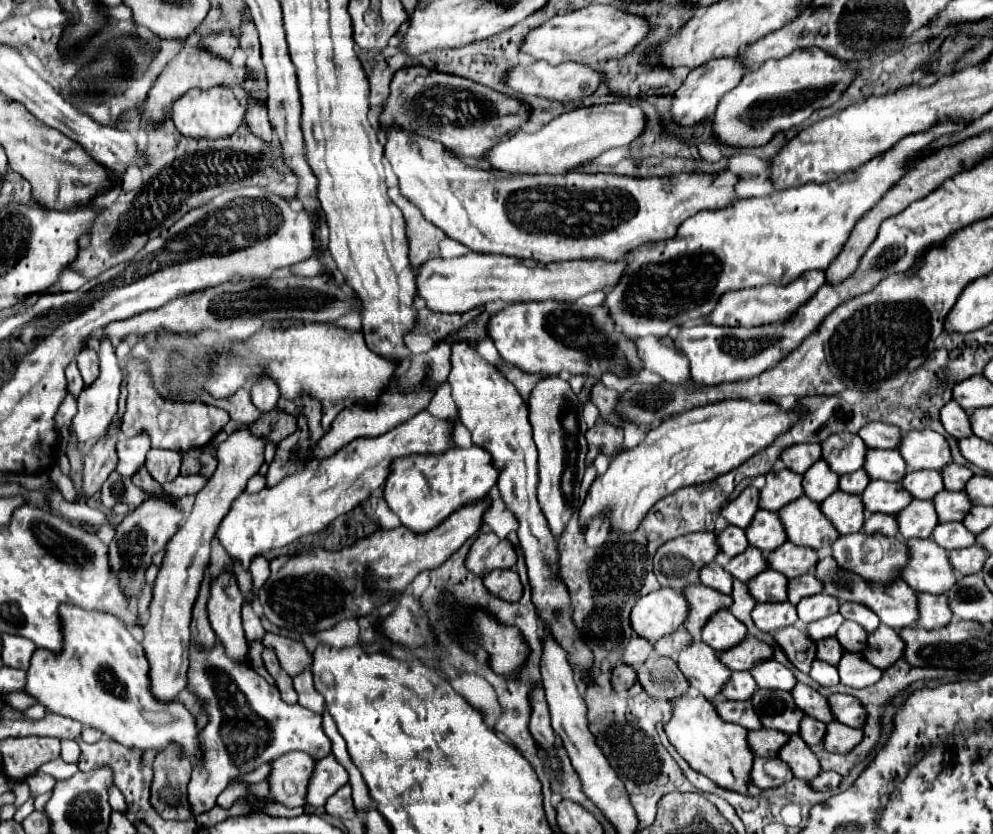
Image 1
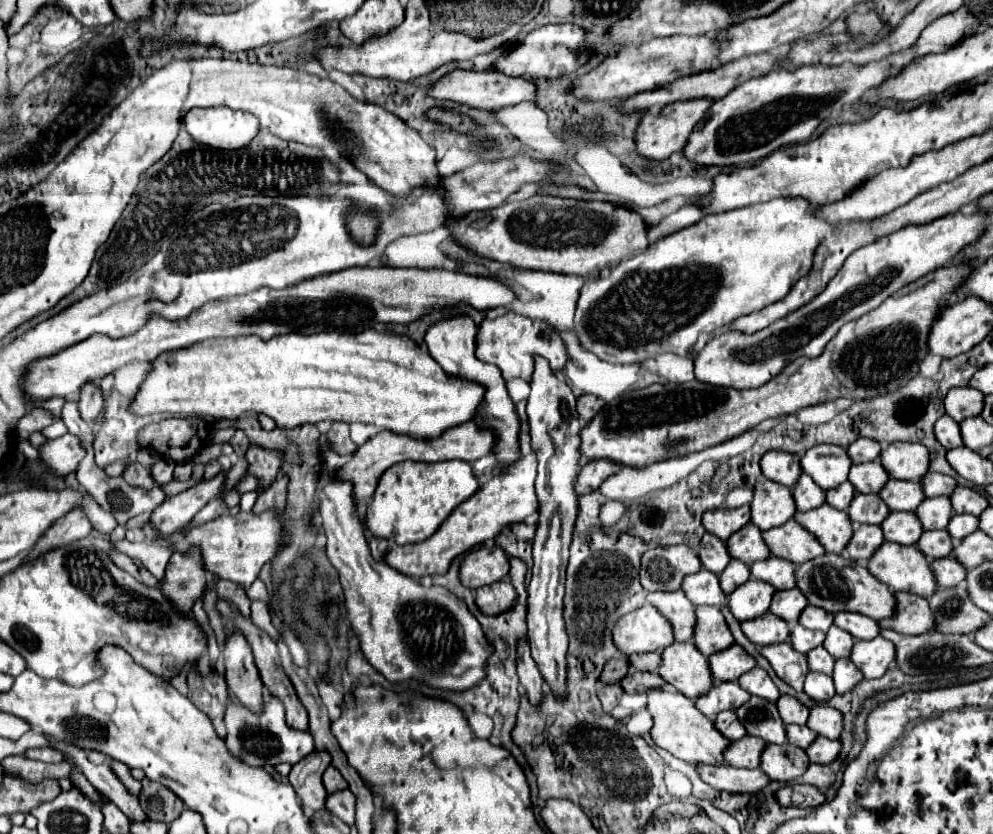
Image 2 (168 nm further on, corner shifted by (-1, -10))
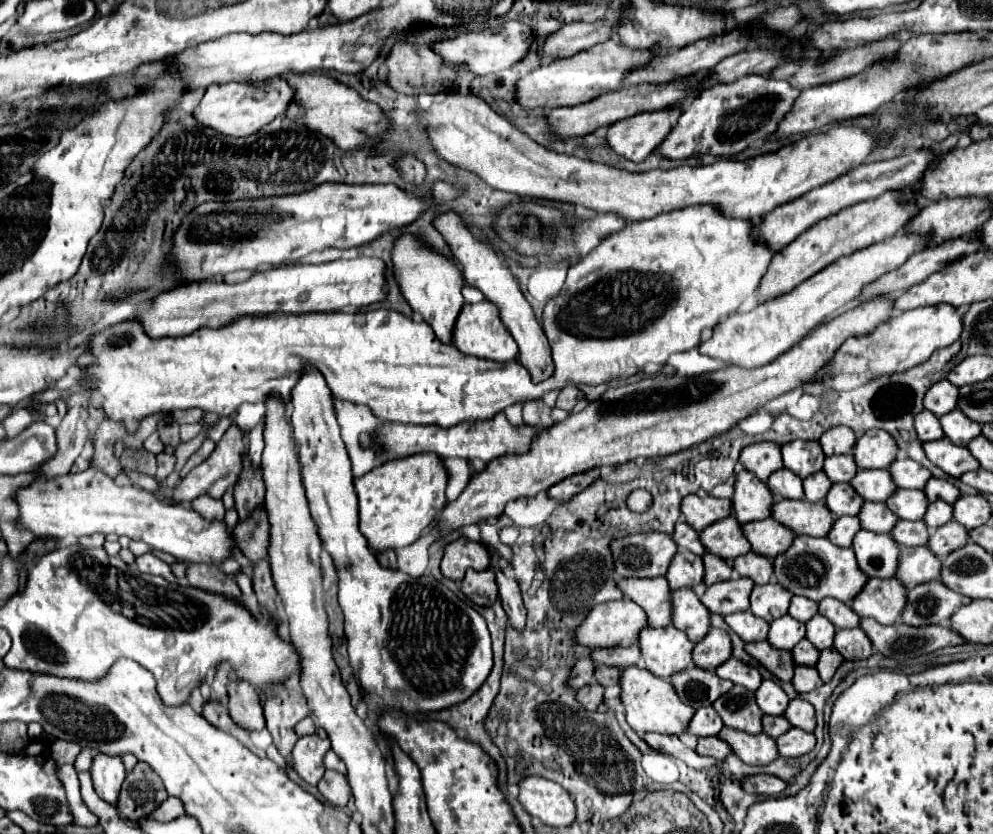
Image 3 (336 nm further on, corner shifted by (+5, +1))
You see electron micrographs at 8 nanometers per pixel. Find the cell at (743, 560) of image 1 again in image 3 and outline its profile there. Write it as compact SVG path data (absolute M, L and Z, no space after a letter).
M706 553L706 555L702 555L702 561L704 561L704 581L702 583L706 587L732 577L732 567L726 561L722 561L720 557Z

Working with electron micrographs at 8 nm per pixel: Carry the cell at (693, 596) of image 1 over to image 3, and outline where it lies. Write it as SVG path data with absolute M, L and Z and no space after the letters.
M628 577L628 579L618 579L616 585L626 597L630 597L636 605L644 609L650 627L666 627L672 623L670 587L666 577L656 577L656 579Z

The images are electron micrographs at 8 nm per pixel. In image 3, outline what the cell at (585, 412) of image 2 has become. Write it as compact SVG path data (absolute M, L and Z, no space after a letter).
M568 387L568 389L564 389L564 391L558 393L556 407L558 407L558 409L564 409L566 413L570 413L580 399L582 399L582 393L580 393L576 387Z

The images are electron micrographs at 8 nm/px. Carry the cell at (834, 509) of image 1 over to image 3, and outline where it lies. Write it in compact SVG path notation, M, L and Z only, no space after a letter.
M776 499L770 509L770 517L778 523L786 525L796 535L810 537L826 537L834 519L824 503L808 503L808 501L790 501Z

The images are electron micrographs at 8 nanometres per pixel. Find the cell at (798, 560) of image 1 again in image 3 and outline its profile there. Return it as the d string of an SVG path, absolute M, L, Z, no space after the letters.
M744 553L732 559L732 569L734 575L752 579L754 585L764 585L772 579L772 563L758 553Z

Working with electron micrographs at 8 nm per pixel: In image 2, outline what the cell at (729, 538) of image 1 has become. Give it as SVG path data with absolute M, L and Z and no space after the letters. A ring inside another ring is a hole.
M706 532L702 538L702 550L700 550L700 560L702 566L714 574L724 572L726 564L732 560L730 552L726 552L726 542L720 540L718 536ZM716 566L724 566L724 568L716 568Z

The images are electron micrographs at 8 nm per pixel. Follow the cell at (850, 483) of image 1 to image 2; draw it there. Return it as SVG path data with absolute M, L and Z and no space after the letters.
M844 482L832 490L826 492L826 502L832 506L832 508L838 508L838 510L846 510L850 506L850 500L854 498L854 486L850 482Z

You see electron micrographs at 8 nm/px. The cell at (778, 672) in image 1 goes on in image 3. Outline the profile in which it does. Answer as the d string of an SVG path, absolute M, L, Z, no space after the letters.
M730 657L722 665L718 665L716 667L716 675L720 679L732 681L734 685L744 685L750 691L756 691L758 685L760 685L760 681L762 681L762 677L760 677L760 673L758 673L756 667L750 667L750 665L742 663L742 661L738 661L736 657Z

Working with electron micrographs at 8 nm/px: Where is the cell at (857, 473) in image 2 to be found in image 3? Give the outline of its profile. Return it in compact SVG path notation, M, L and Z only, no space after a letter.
M832 455L832 457L826 457L824 459L824 469L826 477L832 481L832 483L842 483L842 481L850 481L858 467L852 459L852 455Z

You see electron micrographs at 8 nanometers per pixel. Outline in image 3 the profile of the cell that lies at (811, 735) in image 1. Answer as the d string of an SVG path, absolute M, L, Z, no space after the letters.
M764 715L764 733L768 733L768 737L776 739L780 737L782 733L786 733L790 729L790 723L784 719L784 717L772 717L772 715Z

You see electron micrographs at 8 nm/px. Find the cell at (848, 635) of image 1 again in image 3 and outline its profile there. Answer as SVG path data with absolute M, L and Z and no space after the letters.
M816 615L812 617L808 623L806 623L806 639L818 649L828 649L832 647L832 641L834 641L834 633L836 633L836 627L822 615Z

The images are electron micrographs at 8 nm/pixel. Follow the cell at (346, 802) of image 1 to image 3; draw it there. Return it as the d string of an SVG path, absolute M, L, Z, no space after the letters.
M332 769L326 771L322 781L318 783L320 793L334 805L334 807L346 807L350 799L350 785L346 781L346 775L336 773Z

